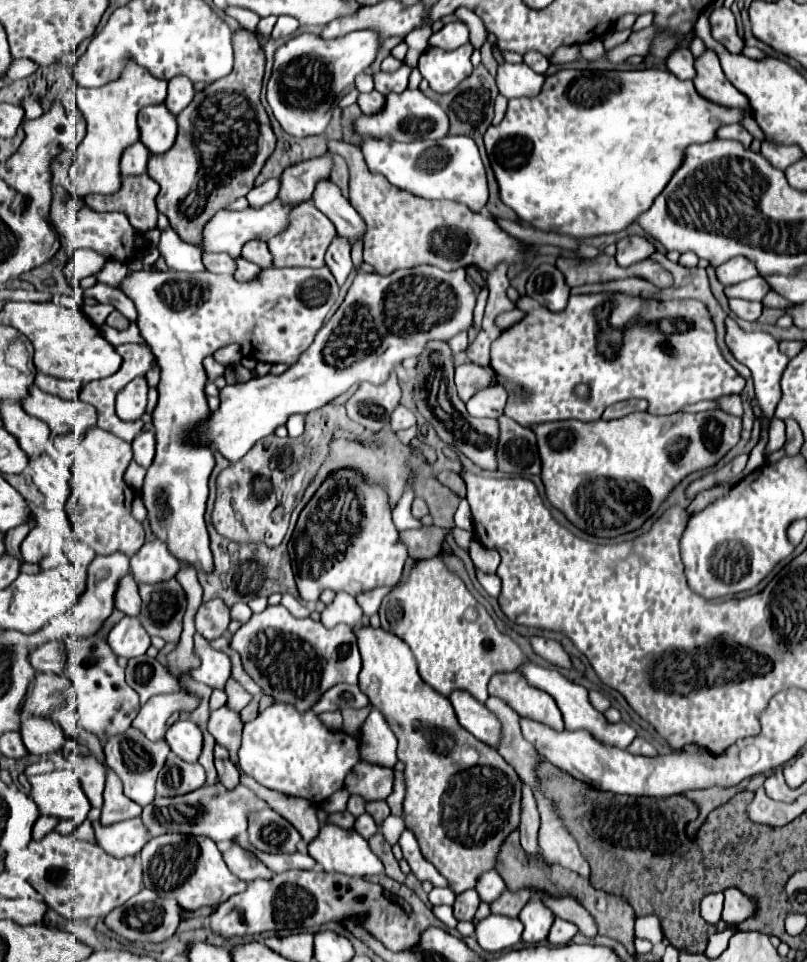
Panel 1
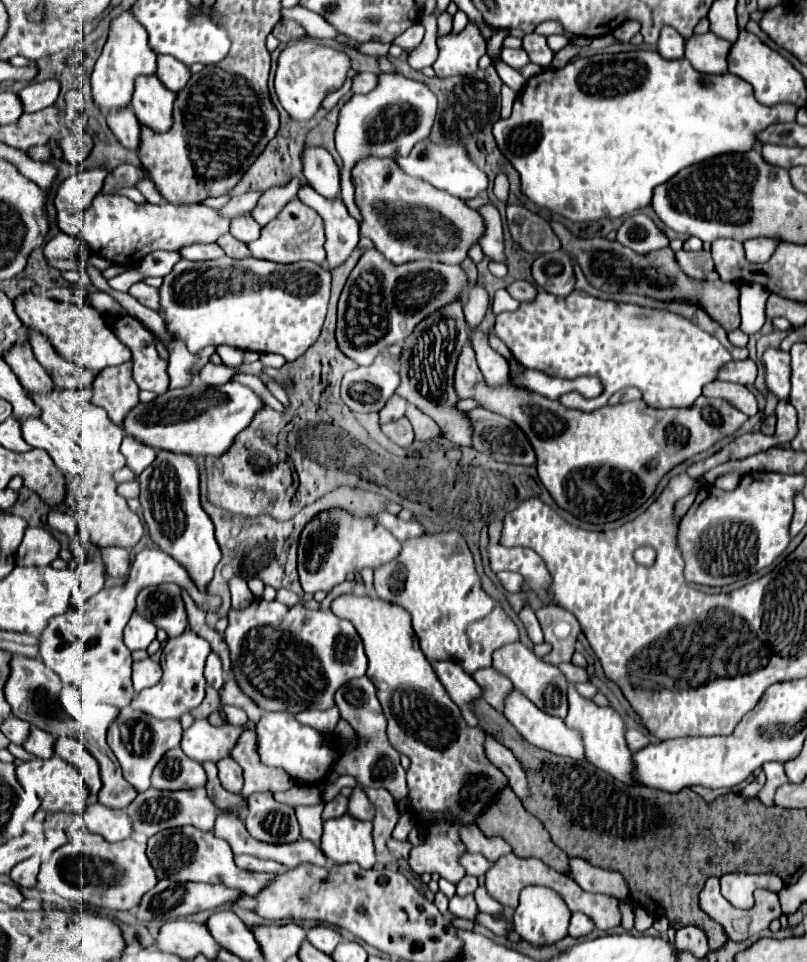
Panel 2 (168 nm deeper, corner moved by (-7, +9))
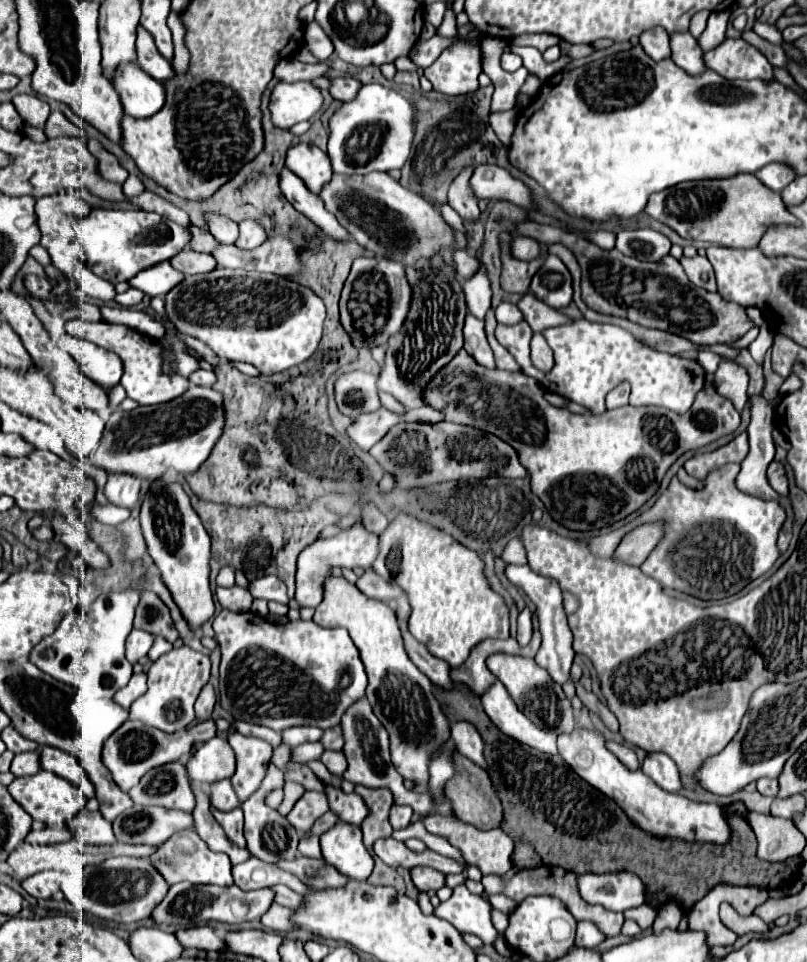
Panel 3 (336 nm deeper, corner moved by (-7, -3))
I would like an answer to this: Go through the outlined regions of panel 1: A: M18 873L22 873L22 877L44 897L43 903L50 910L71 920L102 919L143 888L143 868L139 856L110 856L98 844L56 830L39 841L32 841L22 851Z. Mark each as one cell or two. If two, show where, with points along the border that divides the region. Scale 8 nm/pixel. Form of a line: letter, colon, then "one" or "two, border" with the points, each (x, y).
A: one

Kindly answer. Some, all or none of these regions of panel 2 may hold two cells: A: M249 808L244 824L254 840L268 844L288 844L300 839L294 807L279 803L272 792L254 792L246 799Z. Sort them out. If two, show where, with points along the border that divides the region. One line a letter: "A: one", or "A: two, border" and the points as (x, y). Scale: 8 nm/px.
A: one

